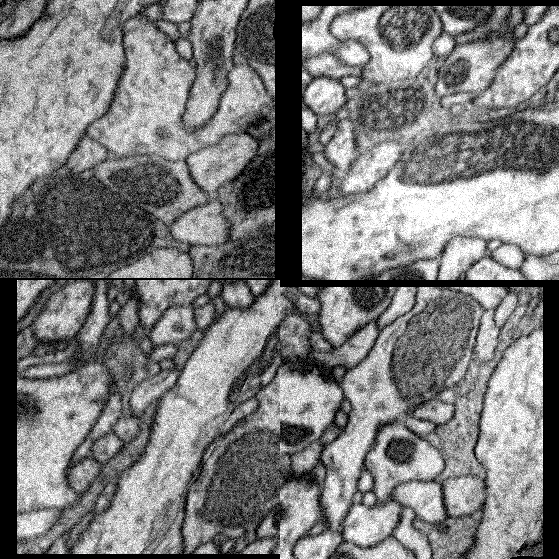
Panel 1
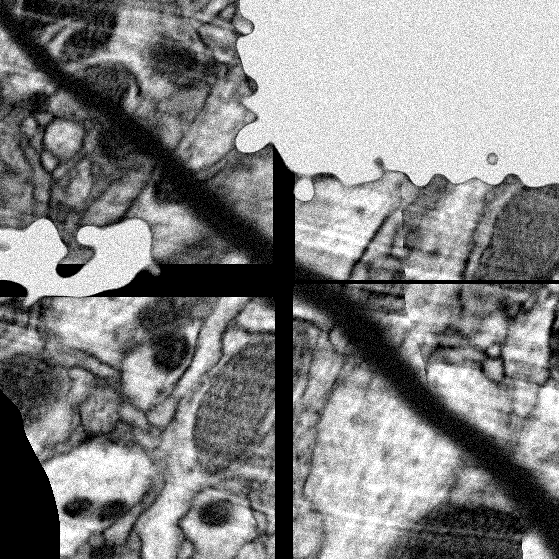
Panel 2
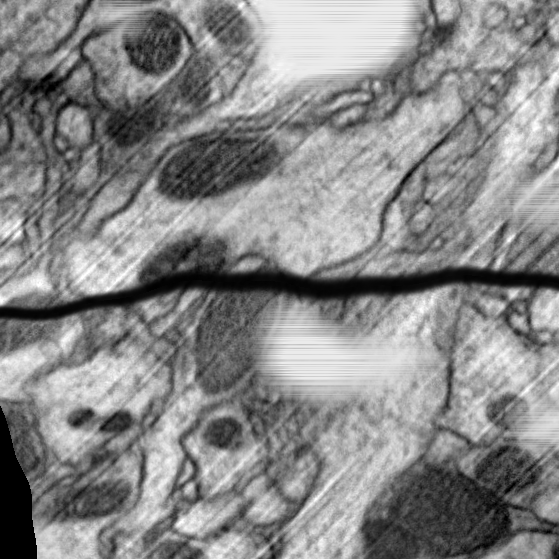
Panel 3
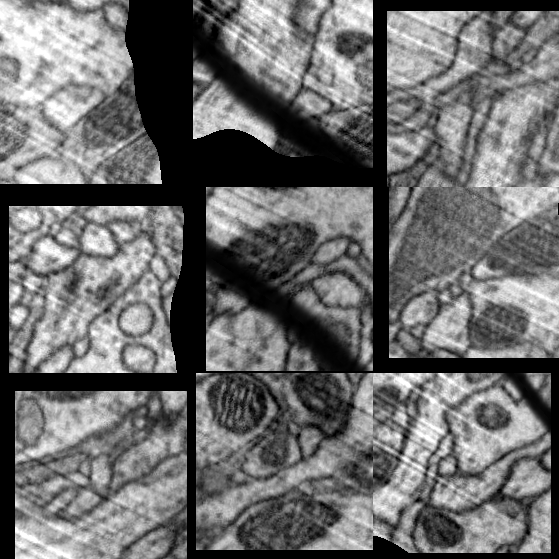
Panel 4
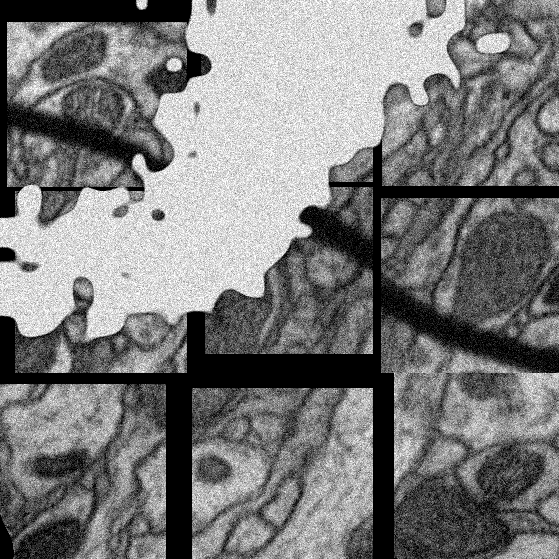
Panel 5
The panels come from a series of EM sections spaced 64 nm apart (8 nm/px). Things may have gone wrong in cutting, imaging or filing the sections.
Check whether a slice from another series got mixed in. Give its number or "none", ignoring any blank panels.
none

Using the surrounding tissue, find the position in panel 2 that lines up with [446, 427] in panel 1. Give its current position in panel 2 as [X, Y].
[255, 484]

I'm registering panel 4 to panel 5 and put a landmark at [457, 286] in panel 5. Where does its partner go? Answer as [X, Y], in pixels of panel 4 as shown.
[405, 240]

